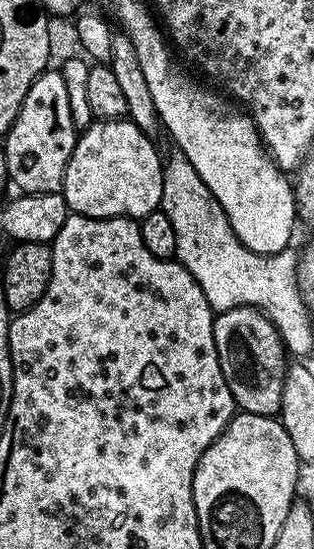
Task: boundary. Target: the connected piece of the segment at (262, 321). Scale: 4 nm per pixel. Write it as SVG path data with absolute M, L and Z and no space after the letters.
M236 306L214 317L213 335L219 368L238 407L247 414L280 415L287 351L276 324L262 310Z

